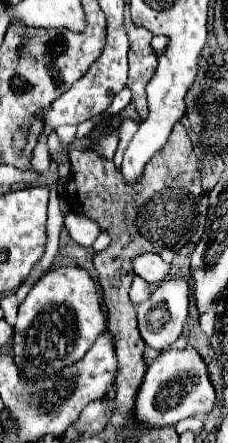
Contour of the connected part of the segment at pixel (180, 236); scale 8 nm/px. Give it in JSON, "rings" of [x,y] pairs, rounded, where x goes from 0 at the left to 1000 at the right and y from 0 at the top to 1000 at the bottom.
{"rings":[[[781,275],[754,289],[754,302],[737,312],[737,321],[711,330],[711,339],[693,339],[667,361],[640,370],[640,384],[623,388],[623,402],[605,402],[605,411],[588,420],[570,420],[544,402],[535,388],[500,375],[491,361],[456,357],[447,348],[430,348],[404,330],[386,334],[307,334],[307,375],[316,375],[316,393],[307,393],[307,411],[289,420],[281,447],[307,465],[307,474],[342,474],[377,488],[395,488],[404,497],[421,497],[439,506],[439,515],[456,524],[474,524],[491,533],[491,551],[447,564],[421,569],[412,578],[412,600],[439,619],[439,646],[456,659],[456,682],[474,695],[474,745],[500,754],[500,772],[509,772],[509,808],[518,808],[518,853],[509,853],[509,912],[518,926],[535,930],[535,939],[561,939],[588,916],[588,898],[596,885],[623,867],[623,853],[640,844],[640,822],[623,808],[623,795],[640,786],[640,777],[614,763],[605,749],[605,731],[596,731],[596,700],[561,673],[561,655],[570,655],[570,637],[588,632],[588,609],[579,609],[579,587],[623,573],[623,569],[711,569],[711,564],[754,564],[781,555],[807,555],[833,542],[833,519],[860,510],[860,488],[868,488],[868,456],[886,447],[886,420],[877,420],[877,384],[868,384],[868,357],[842,339],[842,321],[825,312],[816,289]]]}

